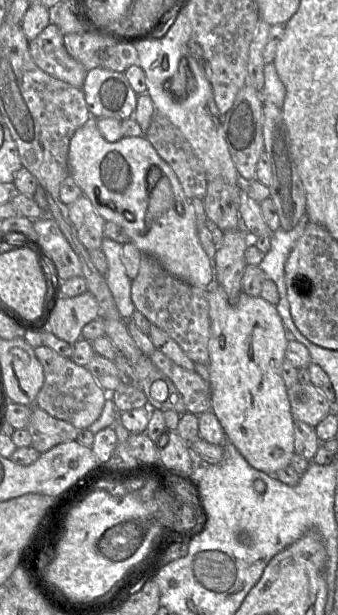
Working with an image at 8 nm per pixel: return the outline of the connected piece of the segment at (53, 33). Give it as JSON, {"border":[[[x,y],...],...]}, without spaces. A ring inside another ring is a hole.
{"border":[[[56,24],[47,25],[35,39],[29,41],[29,51],[35,64],[45,73],[78,89],[83,89],[88,71],[82,63],[68,53],[64,45],[64,35]]]}

